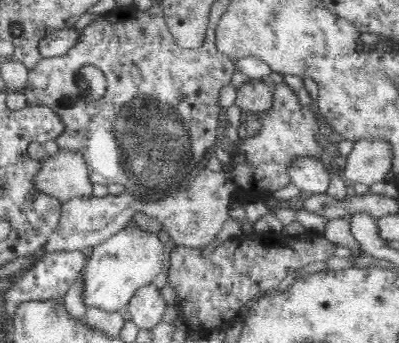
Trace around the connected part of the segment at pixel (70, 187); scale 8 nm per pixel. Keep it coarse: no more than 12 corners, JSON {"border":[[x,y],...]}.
{"border":[[79,153],[45,156],[26,181],[63,204],[92,196]]}

